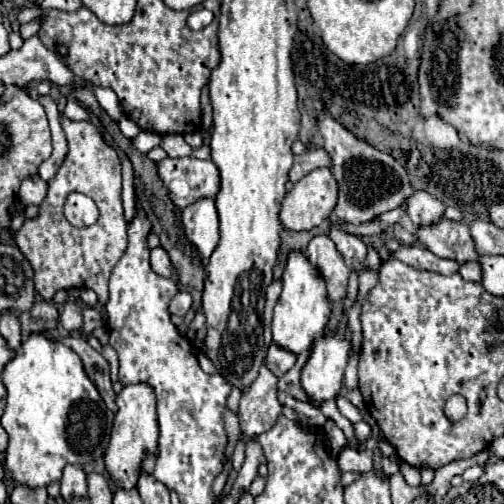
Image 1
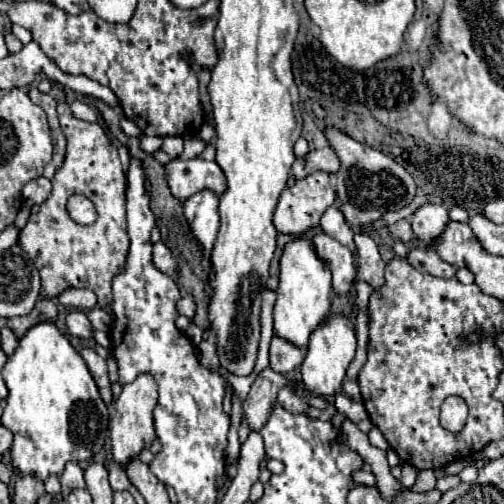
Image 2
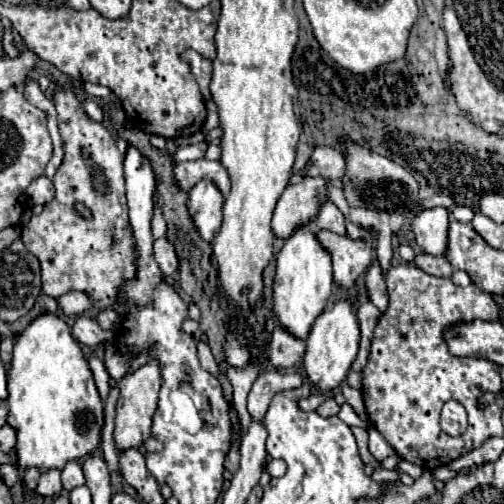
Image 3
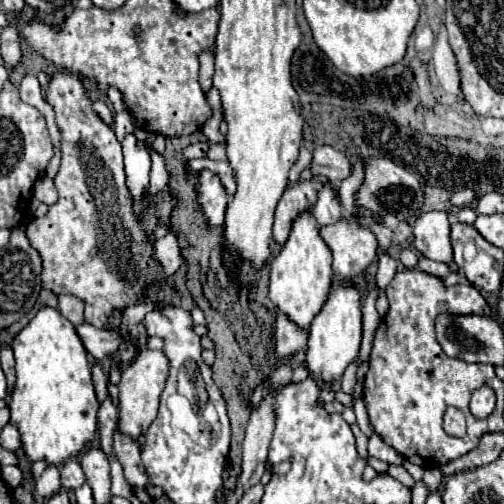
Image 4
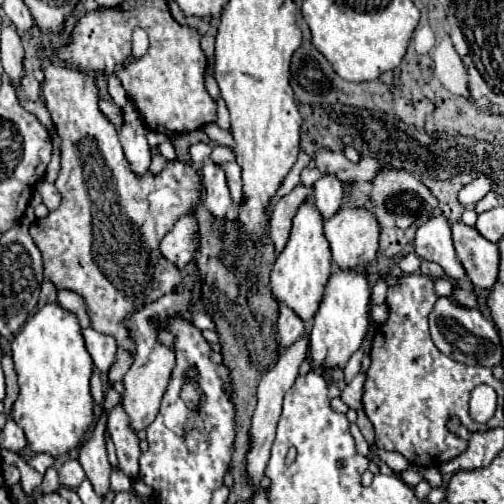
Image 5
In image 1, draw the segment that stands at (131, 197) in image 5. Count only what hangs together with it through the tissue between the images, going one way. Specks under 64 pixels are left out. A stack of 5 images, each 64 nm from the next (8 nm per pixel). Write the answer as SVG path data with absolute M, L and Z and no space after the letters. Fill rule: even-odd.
M60 112L62 130L68 138L68 154L58 174L48 182L48 196L40 204L38 216L26 220L16 232L16 244L32 264L36 272L36 292L44 300L52 300L58 290L90 288L98 294L100 306L108 302L108 278L112 268L122 258L128 236L120 198L120 158L112 146L108 146L94 124L74 122ZM70 192L88 194L98 210L100 218L88 228L76 228L64 218L64 200Z

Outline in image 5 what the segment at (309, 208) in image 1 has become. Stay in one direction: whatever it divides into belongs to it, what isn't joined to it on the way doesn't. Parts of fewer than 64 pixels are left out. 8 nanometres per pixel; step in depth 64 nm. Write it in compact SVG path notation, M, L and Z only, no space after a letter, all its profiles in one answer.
M296 186L288 196L276 202L270 218L268 218L268 238L274 242L276 254L280 254L288 242L290 228L292 228L292 218L298 210L298 206L312 194L312 188L306 186Z

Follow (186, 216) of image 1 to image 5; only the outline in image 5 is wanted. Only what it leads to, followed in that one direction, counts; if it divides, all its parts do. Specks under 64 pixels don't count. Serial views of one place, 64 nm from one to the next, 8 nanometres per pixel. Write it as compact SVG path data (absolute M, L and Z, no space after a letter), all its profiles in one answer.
M212 160L206 162L202 168L202 184L204 184L204 192L206 192L206 208L216 218L224 218L228 208L232 206L224 168Z

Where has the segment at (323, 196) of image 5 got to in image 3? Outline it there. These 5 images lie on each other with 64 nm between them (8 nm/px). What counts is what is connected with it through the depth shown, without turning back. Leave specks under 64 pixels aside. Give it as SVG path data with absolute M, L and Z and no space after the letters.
M330 198L324 200L324 204L318 208L316 219L310 221L307 226L314 234L317 234L322 228L324 228L324 230L332 230L332 232L346 234L344 216L342 216L342 212L336 208L336 204L332 204Z

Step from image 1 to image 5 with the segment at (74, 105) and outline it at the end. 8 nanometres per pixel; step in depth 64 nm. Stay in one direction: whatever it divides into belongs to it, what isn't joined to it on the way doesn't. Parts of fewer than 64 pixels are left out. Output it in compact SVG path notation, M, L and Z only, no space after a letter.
M102 100L100 102L100 110L108 116L108 120L116 126L116 128L120 128L122 126L122 110L112 102L112 100Z

